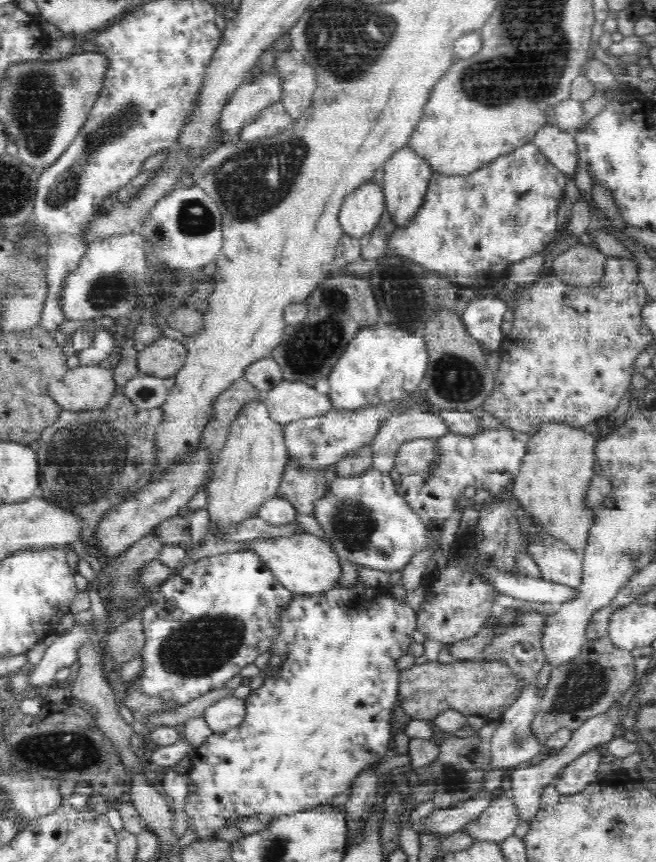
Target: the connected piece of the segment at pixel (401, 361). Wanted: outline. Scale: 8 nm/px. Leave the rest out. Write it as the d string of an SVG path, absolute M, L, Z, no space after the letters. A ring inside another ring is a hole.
M377 324L358 332L332 367L326 381L329 383L329 399L336 410L356 410L363 406L380 404L381 400L410 397L419 385L424 384L428 366L428 349L423 336L415 332L402 331L396 326Z

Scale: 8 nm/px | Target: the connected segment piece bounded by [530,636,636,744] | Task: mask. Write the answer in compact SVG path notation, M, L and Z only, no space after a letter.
M608 636L587 639L576 660L551 672L542 692L538 712L530 724L533 735L544 744L559 728L574 732L585 720L610 711L630 688L636 676L635 663L631 651L616 648Z

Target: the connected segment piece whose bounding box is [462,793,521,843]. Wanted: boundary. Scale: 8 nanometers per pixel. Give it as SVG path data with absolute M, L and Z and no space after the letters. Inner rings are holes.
M502 793L494 798L476 820L465 824L462 830L476 841L500 843L514 835L514 829L521 822L516 808L513 797Z

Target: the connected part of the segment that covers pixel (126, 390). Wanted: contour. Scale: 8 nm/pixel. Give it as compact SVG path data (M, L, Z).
M138 373L123 386L123 393L140 409L153 409L164 404L168 389L163 378Z

